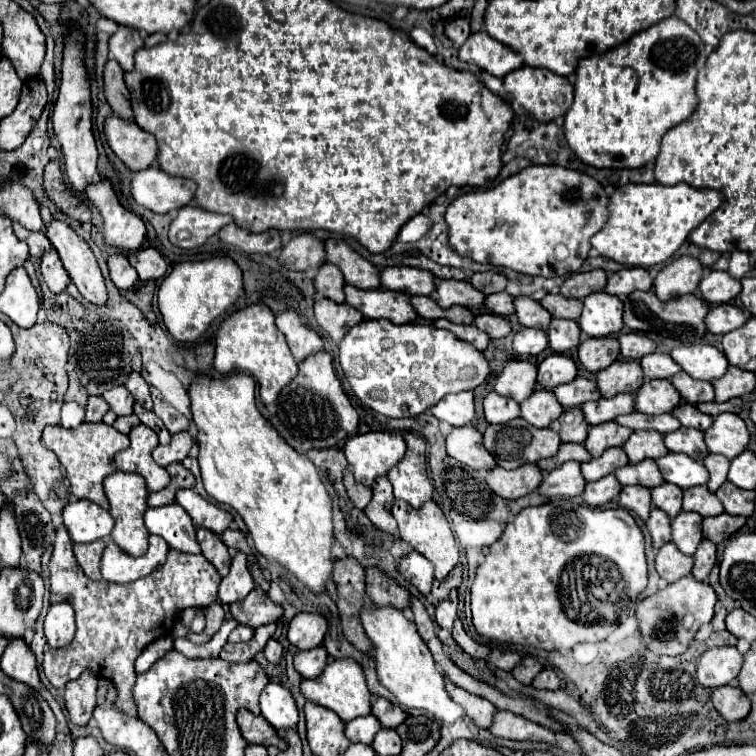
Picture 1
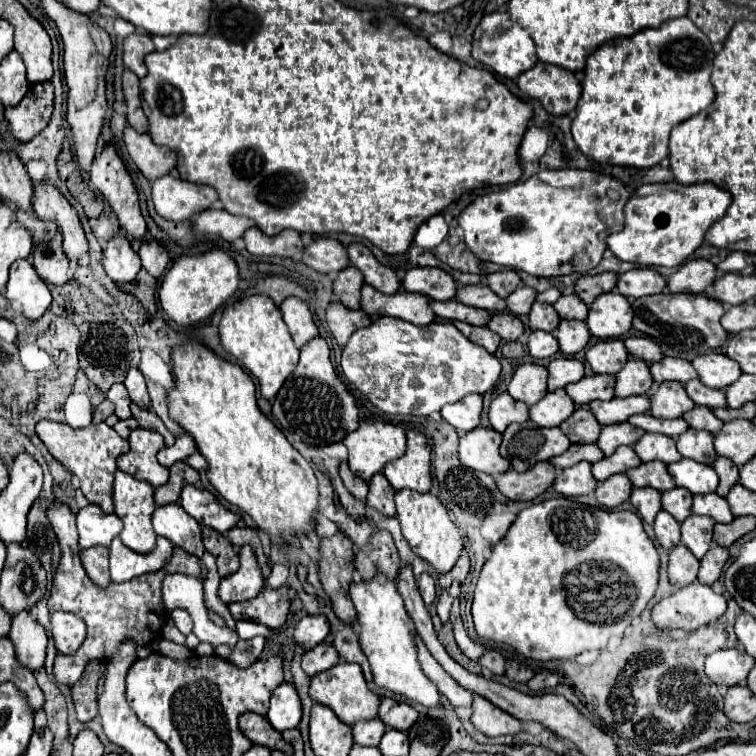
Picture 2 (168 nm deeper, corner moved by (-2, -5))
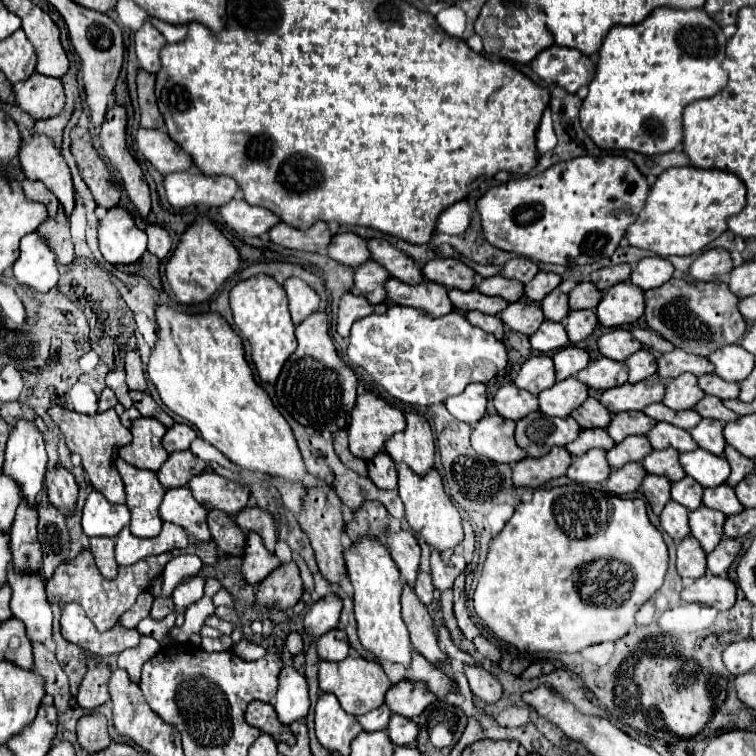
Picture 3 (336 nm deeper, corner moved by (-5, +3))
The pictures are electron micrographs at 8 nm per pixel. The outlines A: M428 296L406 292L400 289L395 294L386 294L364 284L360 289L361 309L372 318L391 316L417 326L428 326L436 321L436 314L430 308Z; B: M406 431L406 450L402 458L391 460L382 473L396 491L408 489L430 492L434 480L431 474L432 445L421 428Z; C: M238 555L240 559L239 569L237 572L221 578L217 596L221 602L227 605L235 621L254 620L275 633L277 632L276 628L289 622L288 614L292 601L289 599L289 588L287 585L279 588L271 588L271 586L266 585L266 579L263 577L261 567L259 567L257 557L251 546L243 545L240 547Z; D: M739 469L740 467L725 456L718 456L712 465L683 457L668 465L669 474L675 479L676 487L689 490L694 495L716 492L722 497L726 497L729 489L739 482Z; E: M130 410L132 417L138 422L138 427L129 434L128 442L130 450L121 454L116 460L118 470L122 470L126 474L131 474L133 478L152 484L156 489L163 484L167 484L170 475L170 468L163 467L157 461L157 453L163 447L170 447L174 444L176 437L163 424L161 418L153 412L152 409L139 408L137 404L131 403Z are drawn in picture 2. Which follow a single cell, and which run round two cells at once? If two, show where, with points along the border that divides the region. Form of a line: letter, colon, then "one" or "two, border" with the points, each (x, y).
A: one
B: one
C: two, border (265, 584), (262, 590), (250, 599), (233, 601), (227, 605)
D: two, border (712, 465), (711, 467), (719, 479), (716, 491)
E: two, border (138, 427), (158, 431), (162, 435), (164, 446)

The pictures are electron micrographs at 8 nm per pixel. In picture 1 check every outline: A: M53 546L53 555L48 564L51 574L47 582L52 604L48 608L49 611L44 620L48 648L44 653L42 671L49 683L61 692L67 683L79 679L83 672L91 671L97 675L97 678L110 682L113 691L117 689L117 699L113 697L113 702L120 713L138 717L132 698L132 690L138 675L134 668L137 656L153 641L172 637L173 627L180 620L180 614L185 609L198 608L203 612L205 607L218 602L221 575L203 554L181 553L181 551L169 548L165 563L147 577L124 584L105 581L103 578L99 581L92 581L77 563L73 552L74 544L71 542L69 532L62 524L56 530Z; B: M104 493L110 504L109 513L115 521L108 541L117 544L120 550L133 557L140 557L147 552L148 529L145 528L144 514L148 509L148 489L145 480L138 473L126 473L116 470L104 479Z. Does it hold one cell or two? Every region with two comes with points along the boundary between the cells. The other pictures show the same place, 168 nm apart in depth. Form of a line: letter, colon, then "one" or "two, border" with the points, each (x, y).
A: two, border (52, 603), (63, 601), (73, 609), (75, 632), (72, 639), (66, 645), (48, 648)
B: one

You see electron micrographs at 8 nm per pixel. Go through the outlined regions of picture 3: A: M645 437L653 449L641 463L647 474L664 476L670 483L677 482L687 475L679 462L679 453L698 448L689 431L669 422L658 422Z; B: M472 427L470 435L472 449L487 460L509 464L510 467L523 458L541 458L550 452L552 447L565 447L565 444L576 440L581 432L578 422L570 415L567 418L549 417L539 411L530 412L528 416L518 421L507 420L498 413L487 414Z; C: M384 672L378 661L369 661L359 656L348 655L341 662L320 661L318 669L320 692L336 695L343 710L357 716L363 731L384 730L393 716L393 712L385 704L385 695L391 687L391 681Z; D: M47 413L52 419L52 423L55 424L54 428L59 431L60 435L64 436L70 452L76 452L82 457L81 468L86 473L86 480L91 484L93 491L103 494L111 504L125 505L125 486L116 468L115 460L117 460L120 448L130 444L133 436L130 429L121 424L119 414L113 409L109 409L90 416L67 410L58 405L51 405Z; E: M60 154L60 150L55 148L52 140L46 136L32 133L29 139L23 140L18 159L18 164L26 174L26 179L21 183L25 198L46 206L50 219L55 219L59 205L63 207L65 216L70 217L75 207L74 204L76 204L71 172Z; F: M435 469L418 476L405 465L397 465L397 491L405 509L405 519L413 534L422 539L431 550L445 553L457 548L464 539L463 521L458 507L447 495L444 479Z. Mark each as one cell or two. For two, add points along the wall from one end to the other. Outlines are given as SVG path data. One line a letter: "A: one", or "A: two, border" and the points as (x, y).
A: two, border (653, 451), (671, 446), (679, 452)
B: two, border (515, 421), (514, 441), (527, 456)
C: two, border (384, 704), (382, 703), (357, 716)
D: one
E: two, border (26, 179), (40, 182), (56, 198), (59, 204)
F: one

